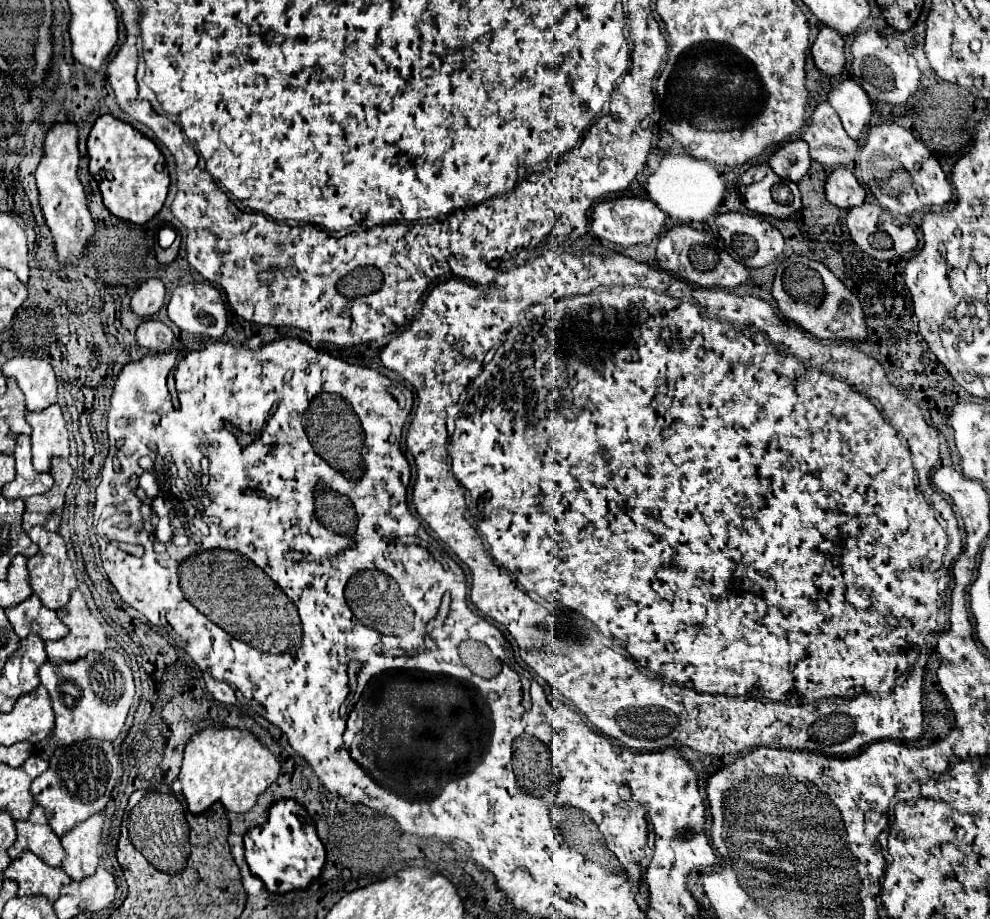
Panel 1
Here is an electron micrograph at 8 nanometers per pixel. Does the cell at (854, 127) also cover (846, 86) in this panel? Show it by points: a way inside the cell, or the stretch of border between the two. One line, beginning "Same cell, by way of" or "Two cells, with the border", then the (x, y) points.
Same cell, by way of (857, 128)

